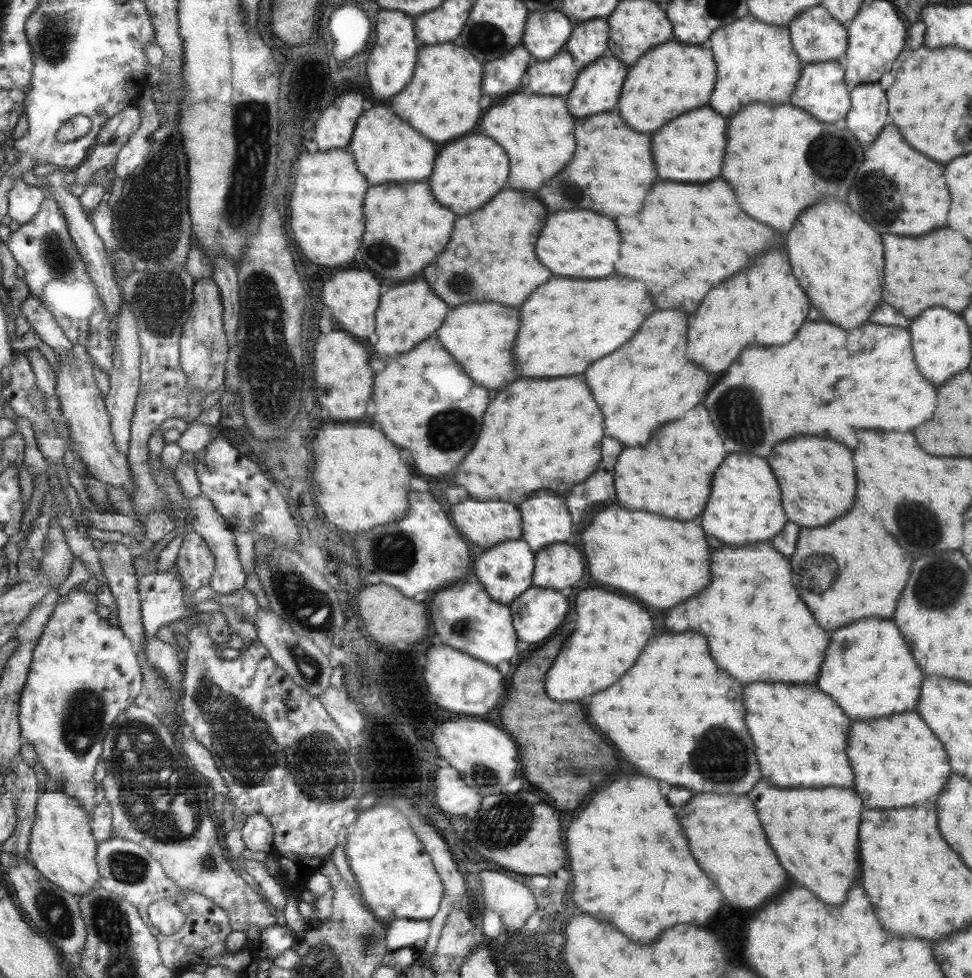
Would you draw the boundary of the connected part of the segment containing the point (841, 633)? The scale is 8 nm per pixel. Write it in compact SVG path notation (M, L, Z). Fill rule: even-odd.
M863 618L832 632L828 658L824 658L824 670L820 670L820 678L816 684L820 686L820 690L828 690L828 694L832 694L832 698L836 698L836 702L840 702L840 706L844 706L848 714L852 714L852 720L870 720L912 710L918 702L922 680L924 674L914 662L912 652L896 624L883 618Z

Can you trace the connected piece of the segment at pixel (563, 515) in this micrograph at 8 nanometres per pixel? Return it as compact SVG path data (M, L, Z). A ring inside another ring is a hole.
M540 490L518 507L523 519L522 538L536 553L548 545L571 542L573 520L560 496Z

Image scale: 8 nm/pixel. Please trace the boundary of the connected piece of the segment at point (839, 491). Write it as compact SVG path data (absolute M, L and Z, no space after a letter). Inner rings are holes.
M796 436L776 444L776 450L772 450L768 462L772 462L772 470L776 470L780 486L784 486L784 510L788 510L788 518L792 518L792 522L808 528L826 526L852 508L856 494L856 472L852 452L840 442L814 436Z

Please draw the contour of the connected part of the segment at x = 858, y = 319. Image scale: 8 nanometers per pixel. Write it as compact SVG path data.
M820 198L816 204L808 206L804 214L800 214L800 222L788 232L786 246L790 254L792 266L796 266L796 278L804 282L804 290L812 294L812 306L820 311L826 321L844 326L844 330L856 328L864 324L876 304L880 304L882 294L882 278L884 278L884 256L882 256L882 238L880 234L862 220L846 202L836 198Z

